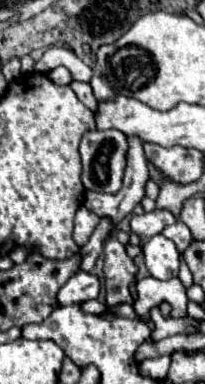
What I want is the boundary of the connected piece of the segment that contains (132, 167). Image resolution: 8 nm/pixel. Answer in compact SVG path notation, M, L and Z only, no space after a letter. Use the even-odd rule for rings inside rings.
M129 138L131 146L127 152L127 170L123 178L123 188L115 194L103 192L87 192L85 208L95 212L101 218L109 218L113 226L117 226L145 196L145 186L149 180L147 160L143 154L143 144L139 138Z

